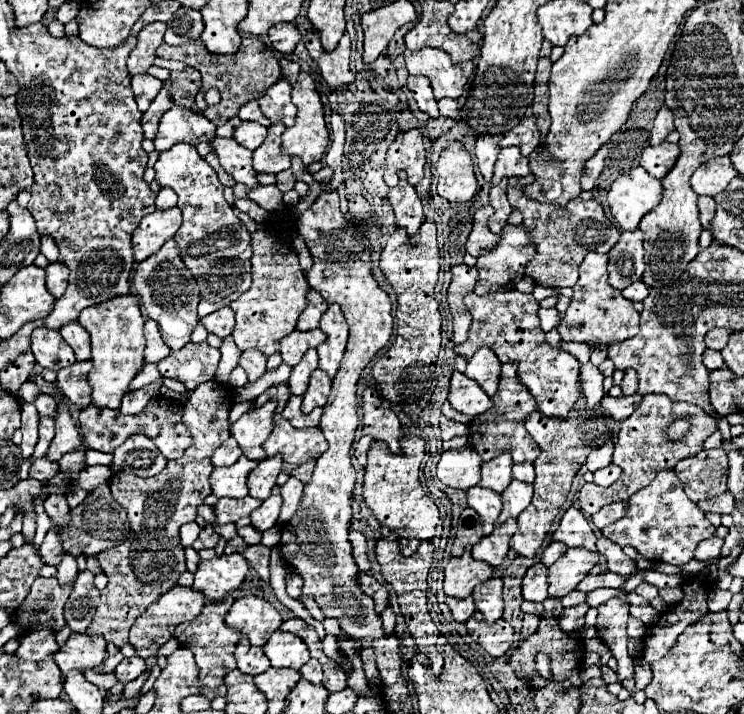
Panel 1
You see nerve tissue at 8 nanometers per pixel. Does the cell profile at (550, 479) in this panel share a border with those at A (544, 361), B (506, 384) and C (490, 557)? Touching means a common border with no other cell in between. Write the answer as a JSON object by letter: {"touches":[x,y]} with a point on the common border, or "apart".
{"A":{"touches":[554,416]},"B":{"touches":[532,436]},"C":{"touches":[513,533]}}

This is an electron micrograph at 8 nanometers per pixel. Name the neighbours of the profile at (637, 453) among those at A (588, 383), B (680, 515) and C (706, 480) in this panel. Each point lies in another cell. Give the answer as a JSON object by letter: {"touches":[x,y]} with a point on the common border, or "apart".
{"A":"apart","B":{"touches":[650,482]},"C":{"touches":[687,457]}}

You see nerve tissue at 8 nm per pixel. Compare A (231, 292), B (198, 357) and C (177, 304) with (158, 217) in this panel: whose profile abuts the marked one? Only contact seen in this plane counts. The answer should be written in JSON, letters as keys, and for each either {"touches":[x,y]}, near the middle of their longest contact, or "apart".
{"A":{"touches":[182,221]},"B":"apart","C":{"touches":[155,251]}}

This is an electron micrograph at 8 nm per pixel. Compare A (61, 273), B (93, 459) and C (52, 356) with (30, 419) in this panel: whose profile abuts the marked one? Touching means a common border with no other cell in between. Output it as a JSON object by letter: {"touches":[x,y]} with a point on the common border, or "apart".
{"A":"apart","B":"apart","C":"apart"}

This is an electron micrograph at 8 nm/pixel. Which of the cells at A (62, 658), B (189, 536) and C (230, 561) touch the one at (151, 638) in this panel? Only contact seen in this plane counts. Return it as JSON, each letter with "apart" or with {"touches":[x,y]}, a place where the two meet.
{"A":"apart","B":"apart","C":{"touches":[200,591]}}

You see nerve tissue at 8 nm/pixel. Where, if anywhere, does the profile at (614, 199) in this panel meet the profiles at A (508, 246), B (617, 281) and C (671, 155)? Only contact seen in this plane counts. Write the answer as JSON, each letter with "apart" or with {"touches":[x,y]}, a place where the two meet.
{"A":"apart","B":{"touches":[630,230]},"C":{"touches":[647,171]}}

